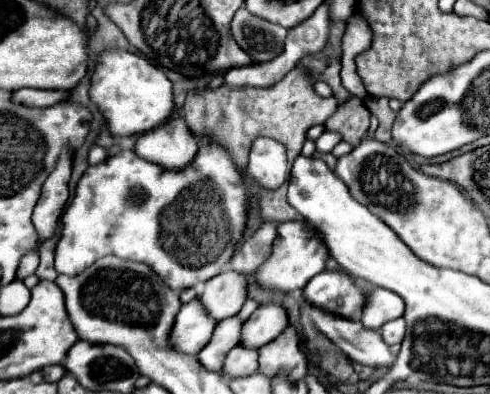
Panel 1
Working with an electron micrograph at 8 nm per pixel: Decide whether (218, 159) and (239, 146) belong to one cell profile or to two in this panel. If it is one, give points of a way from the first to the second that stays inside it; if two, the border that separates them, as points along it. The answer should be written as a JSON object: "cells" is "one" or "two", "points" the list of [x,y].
{"cells":"two","points":[[199,143],[206,141],[221,145],[229,154],[231,161],[244,172],[249,164],[250,150],[254,140],[257,140],[259,137],[265,137]]}

